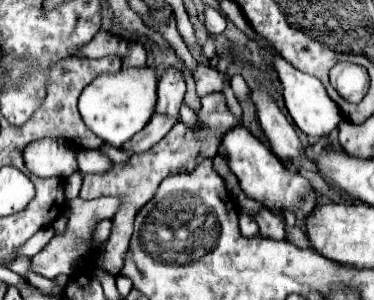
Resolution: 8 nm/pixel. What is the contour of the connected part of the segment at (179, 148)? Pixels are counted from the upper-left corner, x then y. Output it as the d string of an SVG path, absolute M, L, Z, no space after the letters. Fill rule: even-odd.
M208 94L208 96L204 96L202 98L202 108L198 112L198 120L200 120L200 130L198 132L188 130L186 124L176 124L148 152L132 156L128 166L114 164L114 168L110 172L106 172L106 174L84 174L84 184L82 184L82 190L80 190L82 200L92 200L92 198L100 198L100 196L116 196L116 198L122 200L120 212L116 212L116 216L112 218L112 232L110 232L108 240L104 242L104 252L100 252L100 256L96 256L96 252L92 252L88 256L88 260L86 260L86 264L90 268L94 266L96 270L104 270L104 272L108 272L112 276L118 276L120 268L124 266L124 256L128 252L134 218L140 212L140 208L148 200L152 200L152 196L156 194L156 188L160 186L160 182L166 176L172 176L172 174L192 172L200 164L200 160L214 158L218 154L220 144L222 144L222 136L226 132L230 132L232 128L240 126L240 118L236 118L230 112L224 94Z

